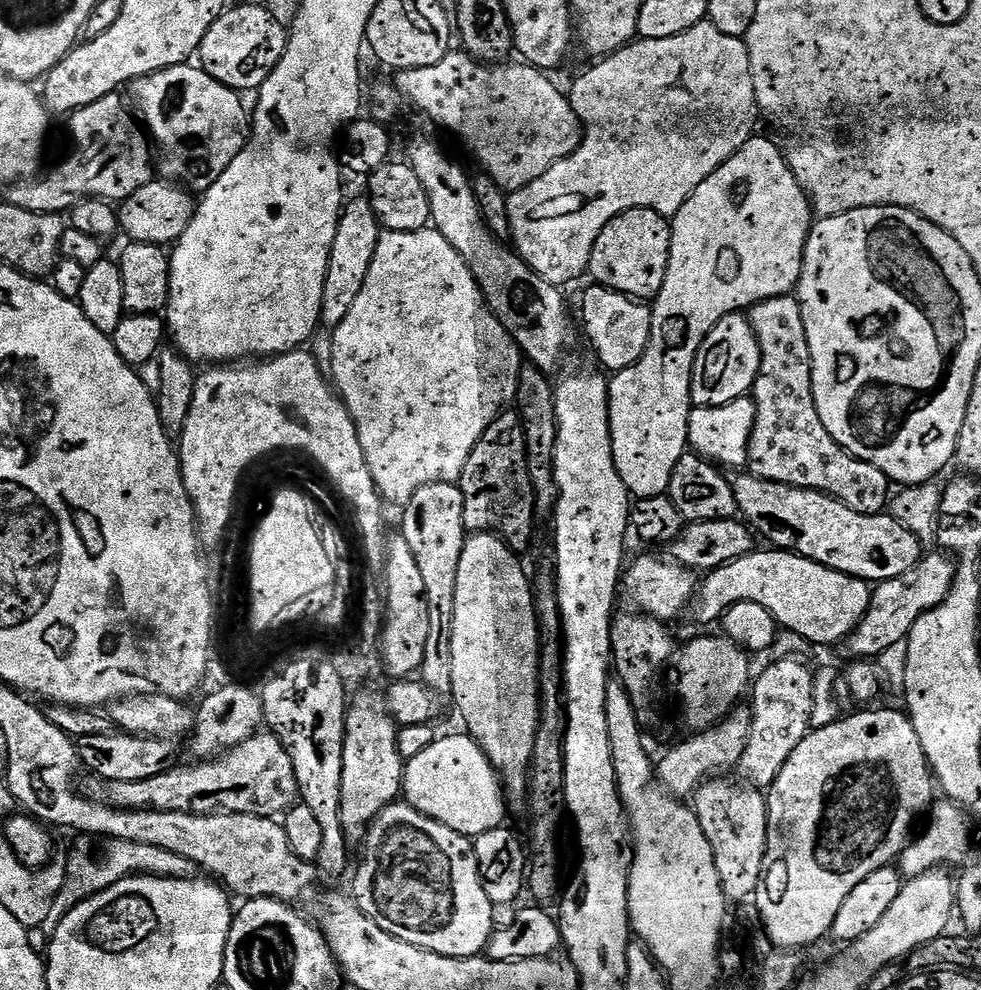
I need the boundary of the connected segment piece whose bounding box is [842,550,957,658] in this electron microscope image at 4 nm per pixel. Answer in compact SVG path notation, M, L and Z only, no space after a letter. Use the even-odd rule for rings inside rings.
M935 550L925 555L906 574L898 574L898 578L881 580L872 588L872 605L862 618L860 625L843 641L842 648L852 658L877 658L894 642L908 639L910 630L922 614L937 608L950 594L950 586L956 577L957 561L947 551Z

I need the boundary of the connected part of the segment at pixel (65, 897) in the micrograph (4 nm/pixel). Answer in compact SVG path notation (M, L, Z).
M80 836L76 838L77 842L72 848L70 856L65 859L66 878L62 884L62 889L58 892L58 897L54 900L53 909L50 910L50 915L46 918L46 922L43 923L42 929L49 936L56 932L57 927L61 924L61 920L64 919L66 914L75 906L80 905L82 901L88 900L96 893L100 893L102 890L109 888L114 882L122 881L128 876L135 875L147 875L158 877L176 877L179 880L195 880L202 872L202 869L197 866L196 862L190 861L188 858L183 858L181 855L173 854L168 850L163 850L158 846L146 846L145 843L126 842L125 839L108 840L105 843L105 847L102 852L98 854L94 850L93 839L88 836Z

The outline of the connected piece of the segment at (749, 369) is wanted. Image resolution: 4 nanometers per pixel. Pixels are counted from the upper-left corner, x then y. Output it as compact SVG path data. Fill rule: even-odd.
M735 312L722 318L722 322L718 322L718 326L706 334L696 355L692 371L693 405L697 408L726 406L726 402L734 402L734 398L749 395L758 378L759 369L760 343L747 315Z

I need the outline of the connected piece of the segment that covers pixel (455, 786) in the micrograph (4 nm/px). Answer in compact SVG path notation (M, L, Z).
M467 734L436 738L432 745L404 765L403 799L414 810L450 826L458 834L475 838L505 823L506 797L490 758Z

